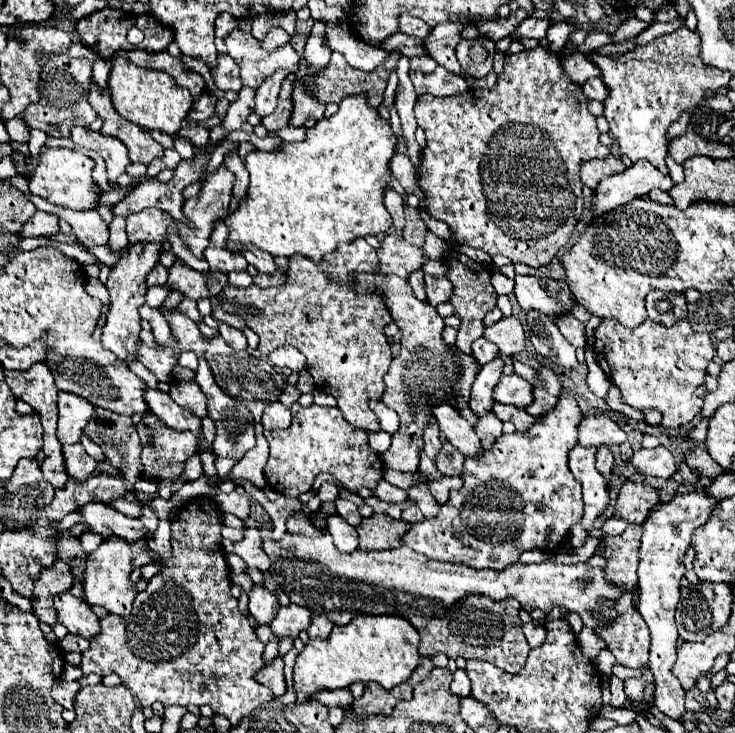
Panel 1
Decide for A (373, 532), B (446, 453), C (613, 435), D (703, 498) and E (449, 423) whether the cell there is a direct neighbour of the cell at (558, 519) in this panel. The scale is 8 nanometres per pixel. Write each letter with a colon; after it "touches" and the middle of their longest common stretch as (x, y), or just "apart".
A: touches (405, 534)
B: touches (462, 466)
C: touches (577, 430)
D: apart
E: touches (475, 455)

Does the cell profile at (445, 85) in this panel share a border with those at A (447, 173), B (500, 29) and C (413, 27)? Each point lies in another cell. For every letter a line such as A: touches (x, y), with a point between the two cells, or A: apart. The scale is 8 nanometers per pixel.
A: touches (444, 96)
B: apart
C: apart

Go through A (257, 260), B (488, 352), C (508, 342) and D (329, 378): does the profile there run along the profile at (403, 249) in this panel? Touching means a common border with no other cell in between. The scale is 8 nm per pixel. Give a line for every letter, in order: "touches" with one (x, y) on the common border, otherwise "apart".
A: apart
B: apart
C: apart
D: touches (378, 262)

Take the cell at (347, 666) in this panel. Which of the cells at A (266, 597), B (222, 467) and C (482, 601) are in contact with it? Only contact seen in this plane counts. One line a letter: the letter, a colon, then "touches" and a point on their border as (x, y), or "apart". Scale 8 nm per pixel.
A: apart
B: apart
C: touches (418, 644)

